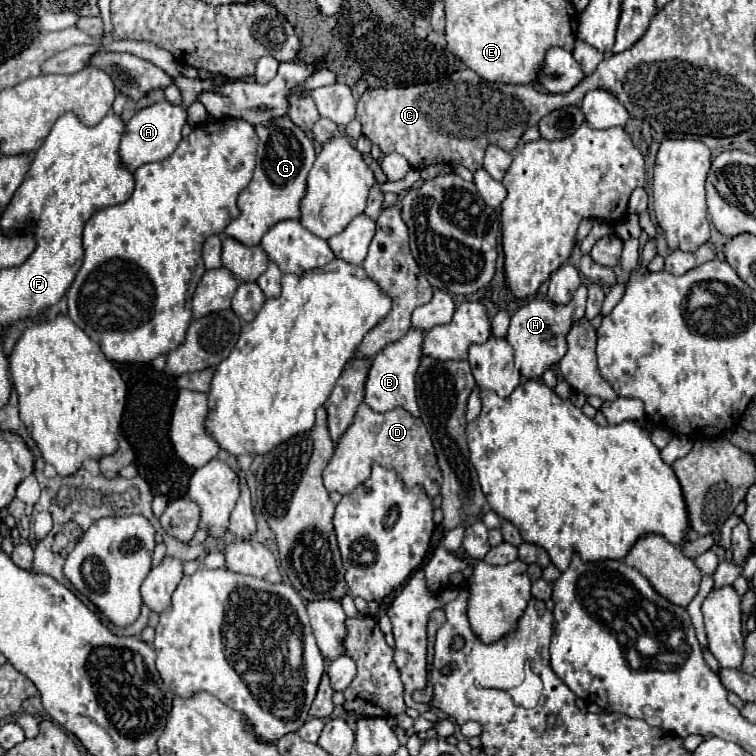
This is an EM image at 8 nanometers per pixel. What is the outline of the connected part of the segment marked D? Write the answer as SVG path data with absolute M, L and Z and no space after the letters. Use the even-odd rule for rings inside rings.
M361 404L357 408L353 424L347 428L343 438L339 440L331 462L323 470L325 488L329 492L349 494L371 476L373 464L393 470L405 488L423 486L429 498L435 498L439 494L443 474L437 464L433 442L421 418L411 416L405 408L395 408L385 414L379 414L367 408L367 404Z

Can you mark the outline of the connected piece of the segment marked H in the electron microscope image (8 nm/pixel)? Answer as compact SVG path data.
M579 286L577 292L573 294L573 300L565 306L553 304L549 300L533 300L511 316L507 342L513 346L517 368L525 378L529 378L529 380L539 378L547 368L551 368L553 364L559 362L559 356L563 356L563 352L567 352L565 336L567 336L571 324L577 318L583 318L585 302L587 302L587 286Z

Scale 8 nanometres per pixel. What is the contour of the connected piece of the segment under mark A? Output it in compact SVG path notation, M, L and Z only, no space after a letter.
M167 100L147 106L143 110L139 110L127 124L125 124L125 132L121 138L121 146L119 146L119 158L121 164L133 172L135 168L147 164L147 162L159 162L165 160L167 156L171 156L171 152L175 152L179 140L181 140L181 128L187 122L187 110L183 106L173 106Z

